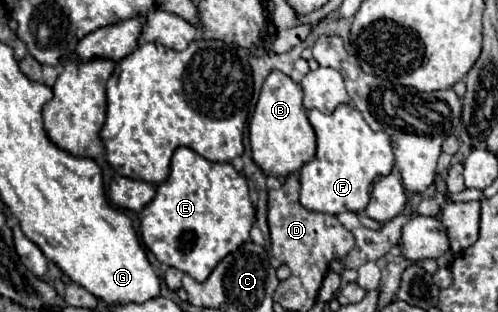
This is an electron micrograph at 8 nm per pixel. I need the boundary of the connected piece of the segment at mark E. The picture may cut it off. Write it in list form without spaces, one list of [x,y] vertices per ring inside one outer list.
[[[178,148],[172,156],[170,176],[156,186],[156,196],[140,212],[140,236],[144,246],[158,258],[158,262],[190,274],[194,280],[204,282],[214,266],[232,250],[248,240],[254,224],[254,206],[248,196],[246,178],[232,168],[232,164],[210,162],[190,148]]]

